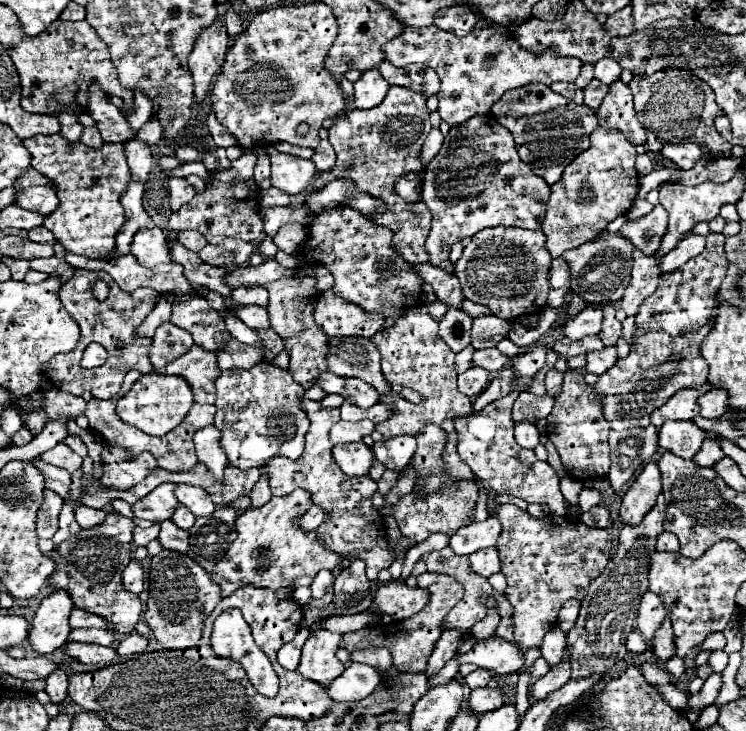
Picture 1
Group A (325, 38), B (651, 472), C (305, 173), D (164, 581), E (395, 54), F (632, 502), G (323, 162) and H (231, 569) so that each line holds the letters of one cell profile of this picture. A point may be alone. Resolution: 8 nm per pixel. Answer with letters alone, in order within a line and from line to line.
A
B F
C
D
E
G
H

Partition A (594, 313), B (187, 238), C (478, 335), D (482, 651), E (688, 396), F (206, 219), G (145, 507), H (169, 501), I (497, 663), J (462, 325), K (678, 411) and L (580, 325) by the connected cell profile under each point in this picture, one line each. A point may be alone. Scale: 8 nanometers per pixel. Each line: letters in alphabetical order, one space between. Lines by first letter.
A L
B
C
D I
E K
F
G H
J

